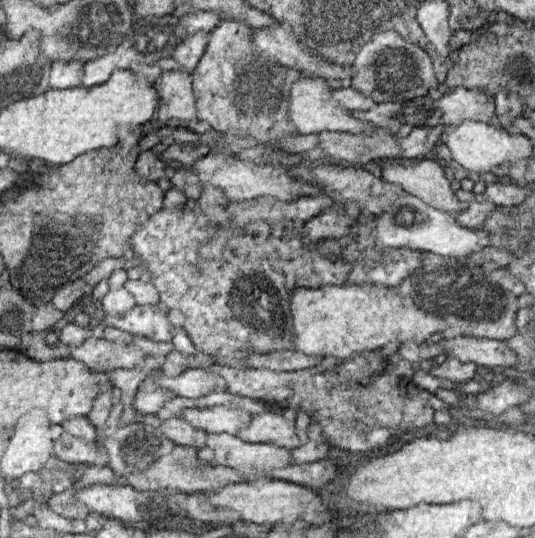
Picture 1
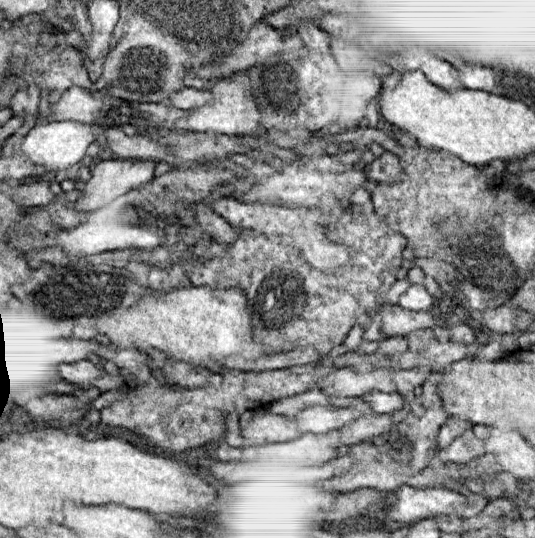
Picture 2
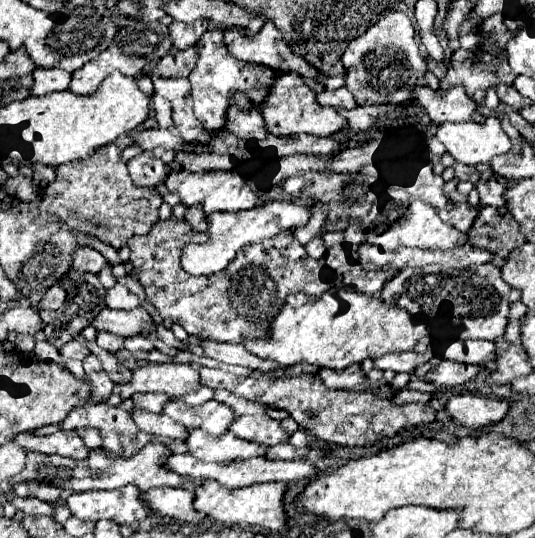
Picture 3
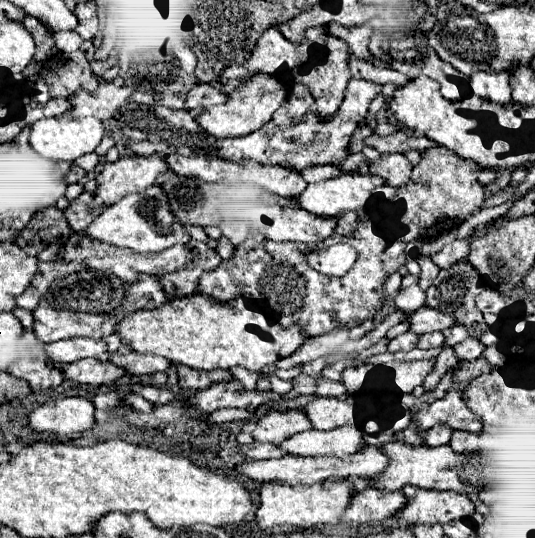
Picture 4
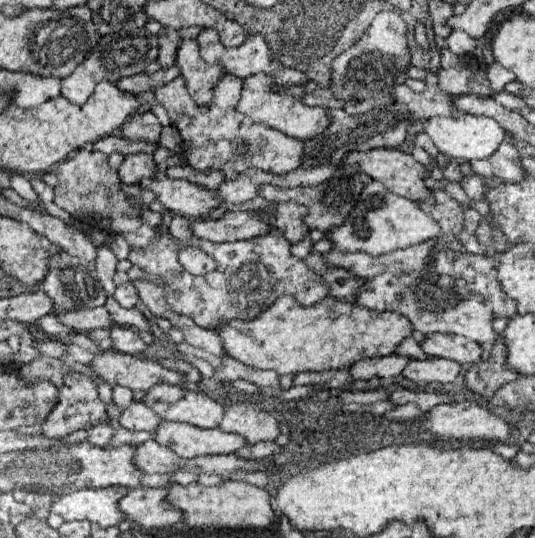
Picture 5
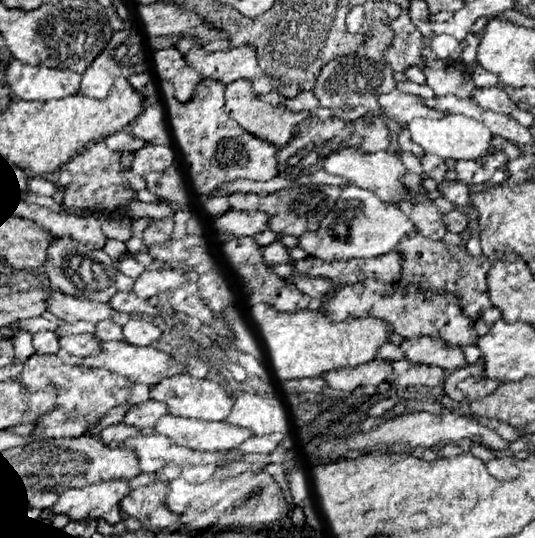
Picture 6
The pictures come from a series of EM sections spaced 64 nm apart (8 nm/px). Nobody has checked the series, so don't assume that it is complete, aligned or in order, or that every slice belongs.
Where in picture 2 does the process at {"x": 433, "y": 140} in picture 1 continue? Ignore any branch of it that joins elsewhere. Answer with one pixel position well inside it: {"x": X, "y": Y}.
{"x": 139, "y": 148}

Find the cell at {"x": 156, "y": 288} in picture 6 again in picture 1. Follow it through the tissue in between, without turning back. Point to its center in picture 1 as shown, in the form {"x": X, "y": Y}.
{"x": 117, "y": 304}

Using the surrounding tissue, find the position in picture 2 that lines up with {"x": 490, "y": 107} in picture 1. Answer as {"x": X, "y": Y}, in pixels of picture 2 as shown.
{"x": 44, "y": 107}

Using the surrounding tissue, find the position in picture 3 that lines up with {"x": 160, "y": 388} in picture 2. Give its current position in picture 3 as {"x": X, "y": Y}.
{"x": 374, "y": 388}

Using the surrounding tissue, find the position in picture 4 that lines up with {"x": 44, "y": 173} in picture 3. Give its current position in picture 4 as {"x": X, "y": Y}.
{"x": 490, "y": 173}

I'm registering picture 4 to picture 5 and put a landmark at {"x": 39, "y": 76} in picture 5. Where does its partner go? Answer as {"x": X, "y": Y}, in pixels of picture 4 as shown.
{"x": 495, "y": 76}

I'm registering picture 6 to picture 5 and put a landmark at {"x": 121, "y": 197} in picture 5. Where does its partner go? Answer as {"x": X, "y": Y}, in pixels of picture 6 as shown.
{"x": 138, "y": 191}

